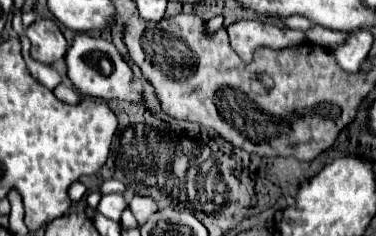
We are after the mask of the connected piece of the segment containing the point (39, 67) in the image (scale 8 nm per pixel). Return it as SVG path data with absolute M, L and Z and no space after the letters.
M23 40L25 48L23 48L23 58L27 62L27 68L29 72L33 74L33 78L37 78L41 84L45 84L49 90L53 90L55 86L59 86L59 82L63 82L59 70L55 66L45 66L45 64L37 64L35 60L31 62L31 56L29 56L29 44L27 40Z

